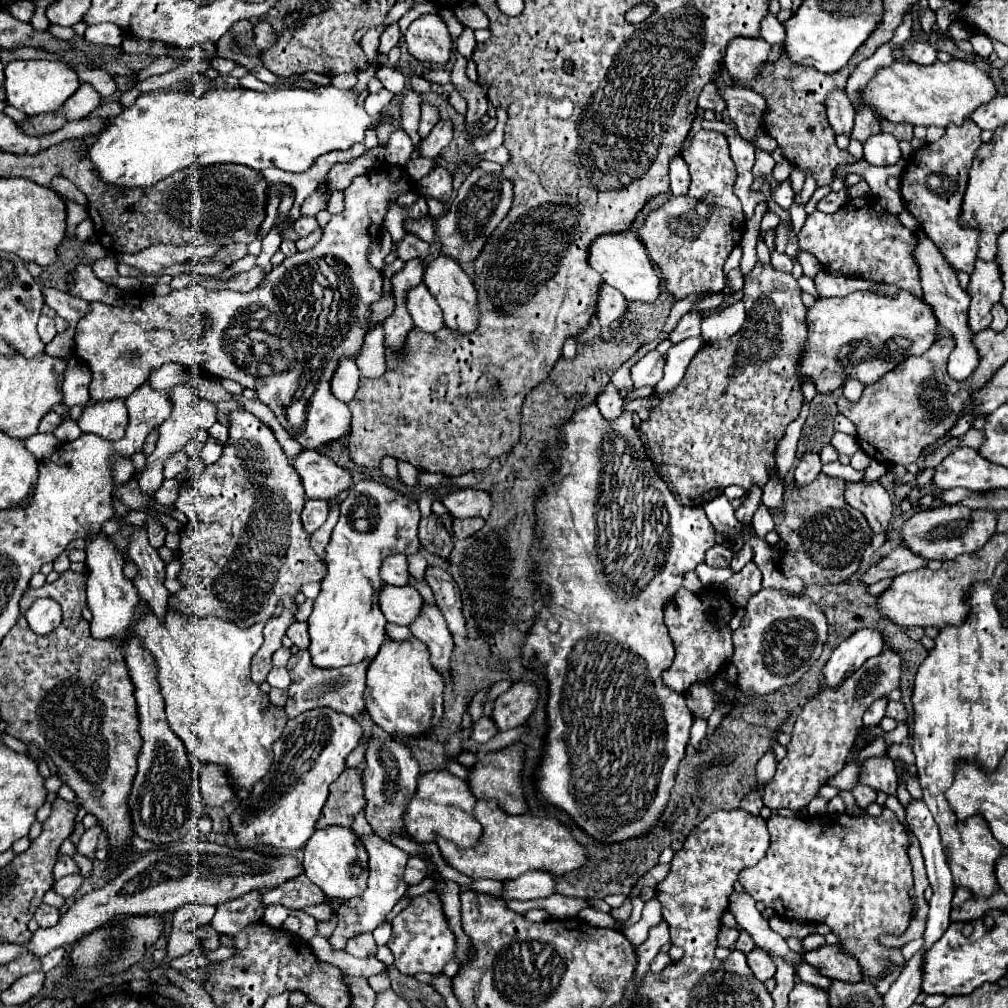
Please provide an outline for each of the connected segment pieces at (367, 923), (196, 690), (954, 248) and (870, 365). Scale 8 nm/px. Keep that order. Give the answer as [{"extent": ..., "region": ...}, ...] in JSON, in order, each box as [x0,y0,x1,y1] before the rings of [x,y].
[{"extent":[330,836,410,950],"region":[[[360,836],[362,844],[368,850],[370,856],[370,876],[368,876],[368,888],[364,890],[364,894],[360,894],[358,898],[346,900],[340,908],[338,908],[338,926],[330,936],[330,946],[332,950],[346,950],[346,944],[350,938],[358,936],[358,934],[366,934],[372,932],[374,928],[378,928],[384,918],[388,916],[388,912],[396,906],[396,902],[408,892],[410,884],[404,880],[404,870],[406,870],[406,862],[408,862],[408,854],[400,848],[396,848],[394,844],[378,838],[378,836]]]},{"extent":[136,610,288,802],"region":[[[168,610],[166,620],[160,622],[152,612],[140,624],[136,624],[136,634],[142,638],[144,646],[152,652],[158,666],[158,682],[160,692],[166,702],[166,718],[170,728],[178,738],[186,744],[188,752],[194,754],[204,764],[216,764],[230,778],[232,790],[238,794],[238,802],[252,794],[254,784],[262,782],[262,778],[270,772],[272,764],[272,744],[280,738],[288,716],[286,710],[274,706],[268,694],[260,692],[260,688],[250,678],[250,662],[252,656],[262,646],[262,624],[254,624],[250,628],[234,626],[232,622],[210,618],[190,620],[178,616]]]},{"extent":[900,120,982,274],"region":[[[974,120],[964,122],[962,126],[950,124],[946,128],[946,134],[938,142],[926,144],[924,148],[912,154],[900,190],[906,210],[918,220],[924,234],[938,246],[938,250],[944,254],[950,266],[966,274],[974,272],[980,230],[964,228],[960,224],[960,216],[962,216],[962,198],[968,184],[968,172],[972,168],[978,148],[982,146],[980,134],[982,130],[976,126]]]},{"extent":[802,290,938,392],"region":[[[858,290],[842,298],[820,298],[806,312],[808,322],[808,340],[806,340],[806,358],[802,358],[802,376],[804,380],[814,378],[818,392],[832,392],[842,386],[848,378],[858,378],[864,384],[876,382],[882,374],[896,368],[910,356],[924,354],[936,340],[938,320],[932,306],[924,300],[918,300],[906,290],[898,290],[896,296],[884,296],[876,290]]]}]

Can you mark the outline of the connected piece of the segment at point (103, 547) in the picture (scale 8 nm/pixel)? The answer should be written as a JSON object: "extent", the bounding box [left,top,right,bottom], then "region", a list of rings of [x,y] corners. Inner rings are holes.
{"extent":[84,532,140,640],"region":[[[102,532],[88,534],[84,540],[86,540],[86,548],[84,548],[86,568],[88,568],[88,608],[94,616],[90,622],[90,630],[94,638],[122,640],[124,634],[128,632],[132,610],[140,602],[140,596],[134,590],[134,584],[122,574],[126,558],[122,556],[122,552],[118,552],[118,546],[110,542],[110,538]]]}

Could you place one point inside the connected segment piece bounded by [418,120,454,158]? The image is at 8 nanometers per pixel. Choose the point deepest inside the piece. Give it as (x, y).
(442, 134)

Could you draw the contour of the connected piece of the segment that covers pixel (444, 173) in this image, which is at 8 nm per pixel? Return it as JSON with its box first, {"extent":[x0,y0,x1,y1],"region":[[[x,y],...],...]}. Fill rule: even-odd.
{"extent":[418,166,452,202],"region":[[[436,166],[426,178],[418,182],[418,192],[422,196],[430,196],[440,202],[448,202],[452,194],[452,174],[446,168]]]}

